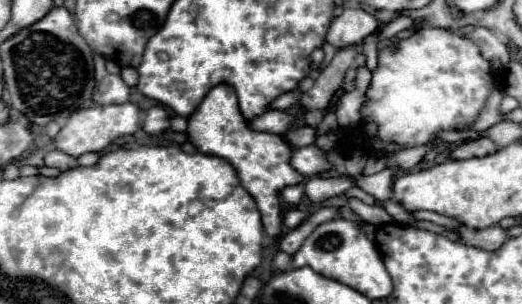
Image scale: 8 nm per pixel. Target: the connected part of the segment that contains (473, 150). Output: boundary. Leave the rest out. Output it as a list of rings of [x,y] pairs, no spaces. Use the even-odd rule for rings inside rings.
[[[480,137],[480,139],[474,139],[474,141],[466,141],[462,145],[456,145],[448,151],[448,157],[450,159],[470,159],[470,157],[484,157],[484,155],[490,155],[494,153],[498,147],[494,141],[486,139],[486,137]]]

